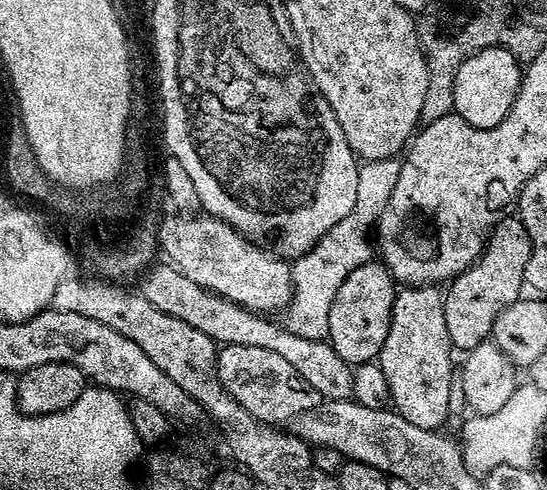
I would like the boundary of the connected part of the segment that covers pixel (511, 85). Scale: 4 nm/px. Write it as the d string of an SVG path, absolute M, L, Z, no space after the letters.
M488 46L475 52L463 64L459 64L459 72L455 72L453 85L453 108L456 114L467 124L475 128L495 128L495 124L503 124L507 112L515 104L515 96L521 87L523 73L522 63L516 56L502 46Z

